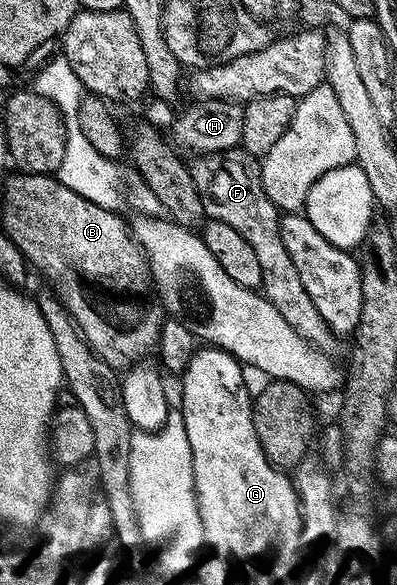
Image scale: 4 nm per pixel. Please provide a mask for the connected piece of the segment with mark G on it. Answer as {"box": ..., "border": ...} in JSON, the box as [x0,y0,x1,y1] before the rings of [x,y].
{"box":[181,347,303,563],"border":[[[199,347],[181,374],[181,410],[192,452],[206,544],[210,551],[232,563],[263,553],[263,545],[271,545],[271,541],[275,541],[275,549],[283,557],[295,545],[295,529],[303,529],[303,521],[295,521],[295,507],[299,504],[296,482],[267,461],[258,441],[253,423],[253,393],[247,390],[243,372],[241,362],[224,349]]]}

